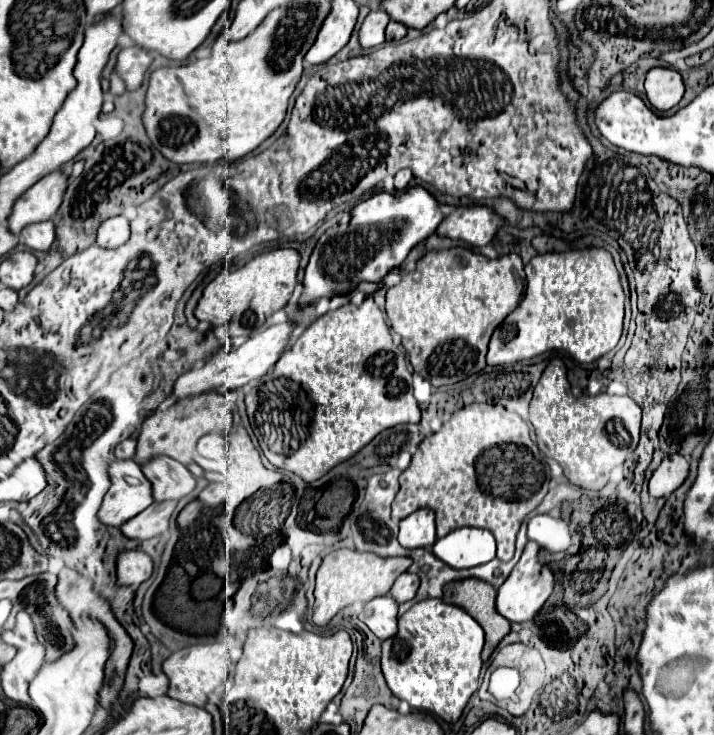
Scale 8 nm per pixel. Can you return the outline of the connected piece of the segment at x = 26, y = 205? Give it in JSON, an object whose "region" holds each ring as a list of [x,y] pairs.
{"region":[[[58,170],[58,172],[46,174],[30,190],[26,190],[22,198],[18,198],[8,218],[8,228],[14,234],[20,234],[20,230],[32,222],[50,220],[60,208],[66,188],[68,188],[66,172]]]}

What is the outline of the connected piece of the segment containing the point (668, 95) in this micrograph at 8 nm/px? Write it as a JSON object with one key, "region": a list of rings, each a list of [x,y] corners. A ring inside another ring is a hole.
{"region":[[[652,68],[646,76],[646,96],[648,102],[660,110],[666,112],[674,108],[684,94],[682,78],[676,70],[670,68]]]}

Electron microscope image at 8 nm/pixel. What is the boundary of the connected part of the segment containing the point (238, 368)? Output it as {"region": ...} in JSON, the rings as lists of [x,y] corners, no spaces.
{"region":[[[286,320],[286,322],[282,322],[282,324],[270,326],[268,330],[256,334],[254,338],[250,338],[248,342],[244,342],[238,350],[218,352],[216,356],[212,356],[210,360],[206,360],[204,366],[192,368],[192,370],[188,370],[186,374],[182,374],[182,376],[176,380],[172,398],[174,398],[174,400],[180,400],[180,398],[184,398],[184,396],[202,394],[202,392],[212,390],[212,388],[216,388],[216,386],[224,386],[224,388],[228,388],[228,390],[236,390],[236,388],[248,384],[250,380],[262,378],[262,376],[278,362],[278,358],[280,358],[282,352],[286,350],[288,338],[290,338],[290,334],[292,334],[292,330],[294,330],[296,326],[298,326],[298,324],[296,324],[294,320]]]}

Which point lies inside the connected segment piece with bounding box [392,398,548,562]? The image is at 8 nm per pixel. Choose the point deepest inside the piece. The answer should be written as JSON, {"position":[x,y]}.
{"position":[466,473]}

